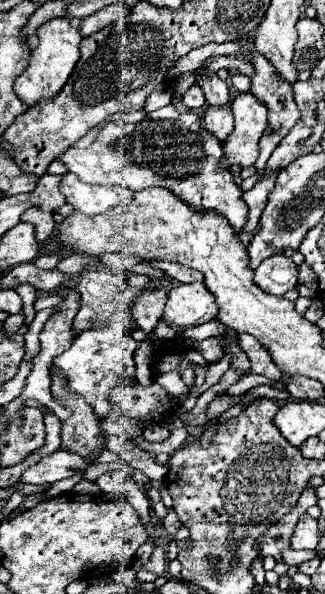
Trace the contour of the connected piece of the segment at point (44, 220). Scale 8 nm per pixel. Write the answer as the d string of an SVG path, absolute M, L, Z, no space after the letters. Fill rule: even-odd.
M33 206L33 208L25 210L23 216L21 216L21 220L27 220L27 222L35 224L35 236L37 236L39 242L45 242L51 236L53 228L55 228L53 212L45 212L39 206Z

